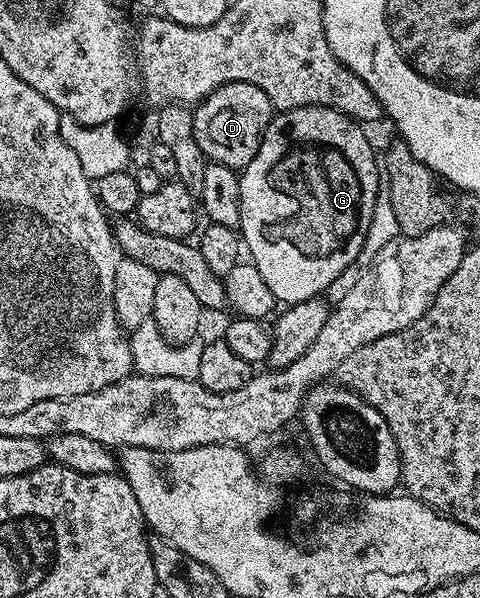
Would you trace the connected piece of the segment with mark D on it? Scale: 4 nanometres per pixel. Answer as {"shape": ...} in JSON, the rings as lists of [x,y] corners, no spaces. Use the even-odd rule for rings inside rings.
{"shape":[[[243,81],[225,83],[196,104],[193,111],[193,136],[195,141],[199,141],[199,149],[203,149],[206,160],[244,169],[249,166],[255,153],[259,153],[259,145],[274,114],[267,93],[263,93],[259,85]]]}

